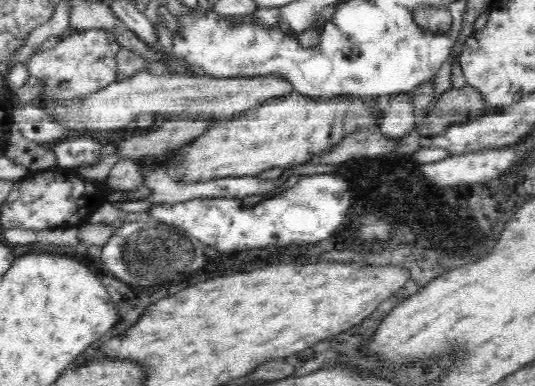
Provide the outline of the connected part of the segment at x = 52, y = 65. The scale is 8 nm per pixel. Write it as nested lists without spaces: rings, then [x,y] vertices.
[[[117,27],[109,29],[95,29],[78,33],[67,33],[55,47],[46,51],[38,51],[25,61],[24,68],[28,75],[45,81],[45,91],[42,99],[74,99],[84,97],[85,94],[102,89],[116,82],[117,65],[114,57],[120,51],[117,43]]]

